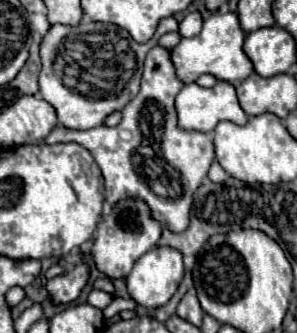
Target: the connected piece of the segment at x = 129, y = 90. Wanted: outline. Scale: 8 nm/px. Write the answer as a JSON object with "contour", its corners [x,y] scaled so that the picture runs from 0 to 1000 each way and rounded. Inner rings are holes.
{"contour":[[[579,48],[545,54],[519,114],[485,132],[451,126],[424,90],[384,72],[283,60],[263,78],[202,78],[202,72],[168,78],[135,138],[141,294],[189,330],[195,354],[249,354],[249,390],[303,390],[316,378],[337,378],[364,342],[418,330],[418,318],[465,282],[485,210],[485,174],[498,150],[532,132],[532,114],[566,96],[599,96],[599,66]],[[222,234],[256,234],[263,246],[303,246],[316,294],[296,294],[290,282],[229,264],[215,252]]]}

